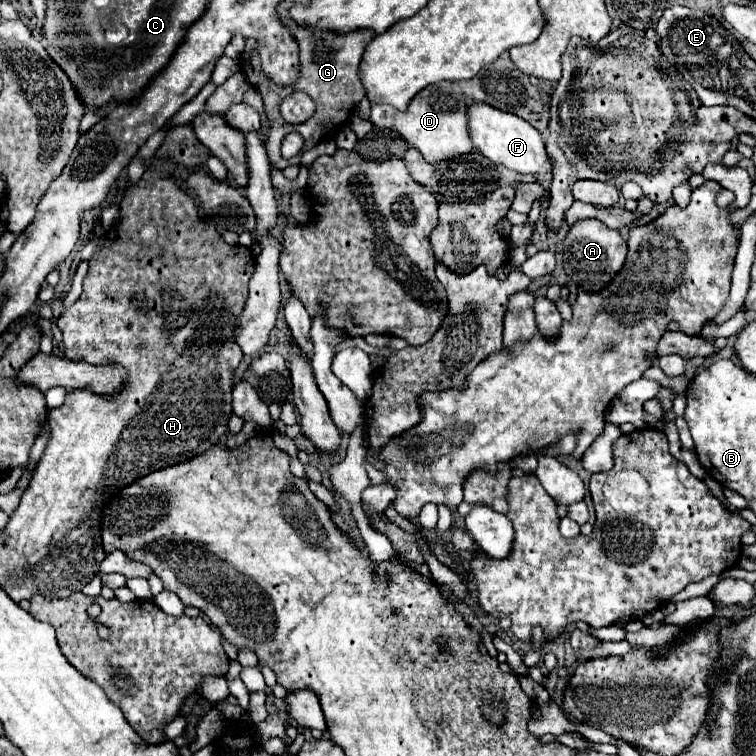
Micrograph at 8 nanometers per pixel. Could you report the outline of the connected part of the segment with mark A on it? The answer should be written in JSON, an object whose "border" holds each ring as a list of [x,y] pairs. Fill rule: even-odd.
{"border":[[[589,218],[579,220],[575,226],[571,226],[567,238],[565,238],[565,252],[563,252],[563,268],[567,276],[585,292],[601,292],[613,276],[621,270],[627,256],[627,242],[621,236],[619,230],[607,228],[601,220]]]}

